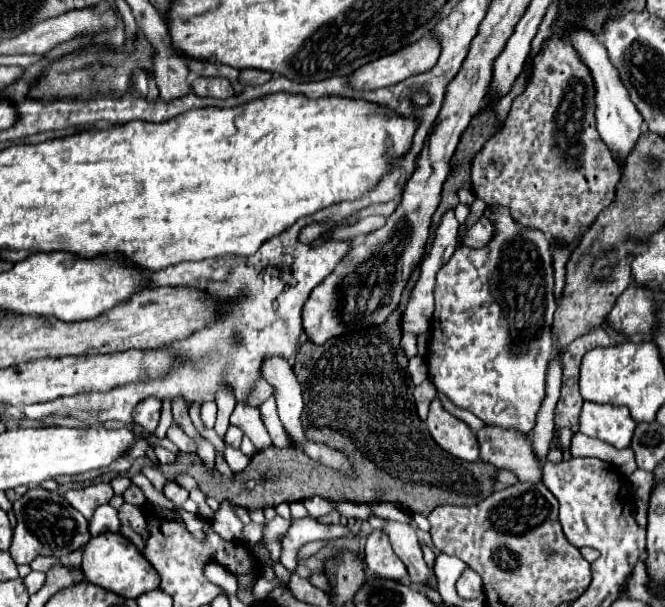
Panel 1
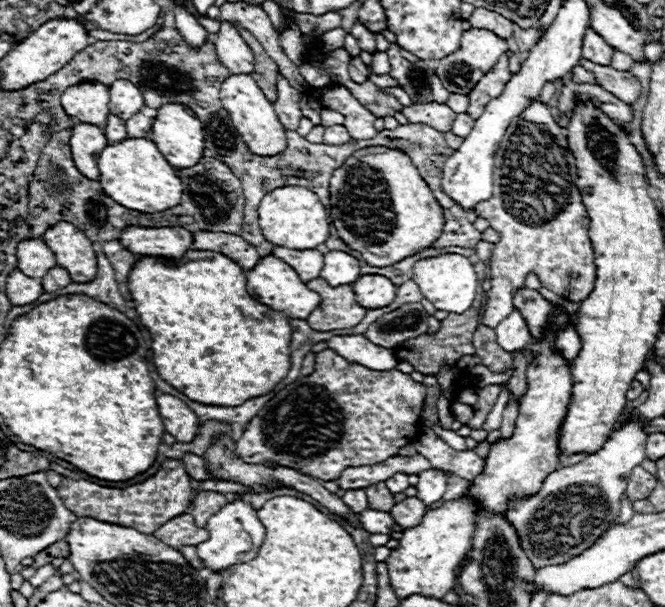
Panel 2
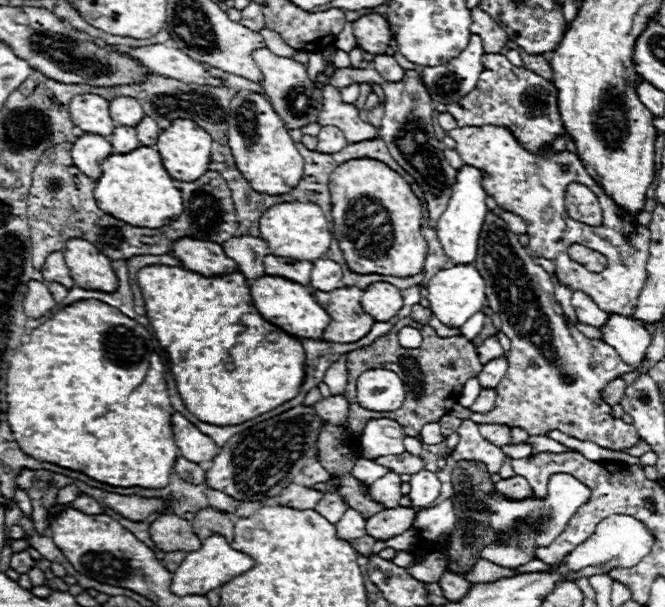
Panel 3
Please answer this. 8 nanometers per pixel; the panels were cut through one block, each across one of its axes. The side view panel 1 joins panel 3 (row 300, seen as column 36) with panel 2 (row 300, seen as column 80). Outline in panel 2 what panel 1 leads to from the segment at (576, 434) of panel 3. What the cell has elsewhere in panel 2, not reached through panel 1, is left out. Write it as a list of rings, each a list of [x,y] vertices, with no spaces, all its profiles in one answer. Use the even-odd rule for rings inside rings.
[[[530,288],[520,290],[514,302],[516,302],[516,308],[522,310],[522,316],[530,326],[530,334],[534,338],[542,338],[542,326],[546,326],[546,318],[552,312],[552,304],[546,298],[542,298],[536,290],[530,290]]]

